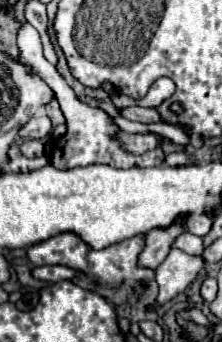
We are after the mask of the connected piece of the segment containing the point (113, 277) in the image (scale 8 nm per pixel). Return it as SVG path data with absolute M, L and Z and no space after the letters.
M62 232L58 236L52 236L52 238L44 240L44 242L38 242L34 246L30 246L28 248L28 260L32 262L32 266L62 264L62 266L68 266L68 268L72 268L76 272L82 272L86 276L94 276L94 278L98 278L100 288L118 288L124 280L136 280L142 288L146 288L154 280L156 272L152 268L142 268L138 264L138 256L144 250L144 242L146 242L146 236L138 234L138 236L128 238L124 242L112 244L112 246L108 246L104 250L94 250L78 234Z

